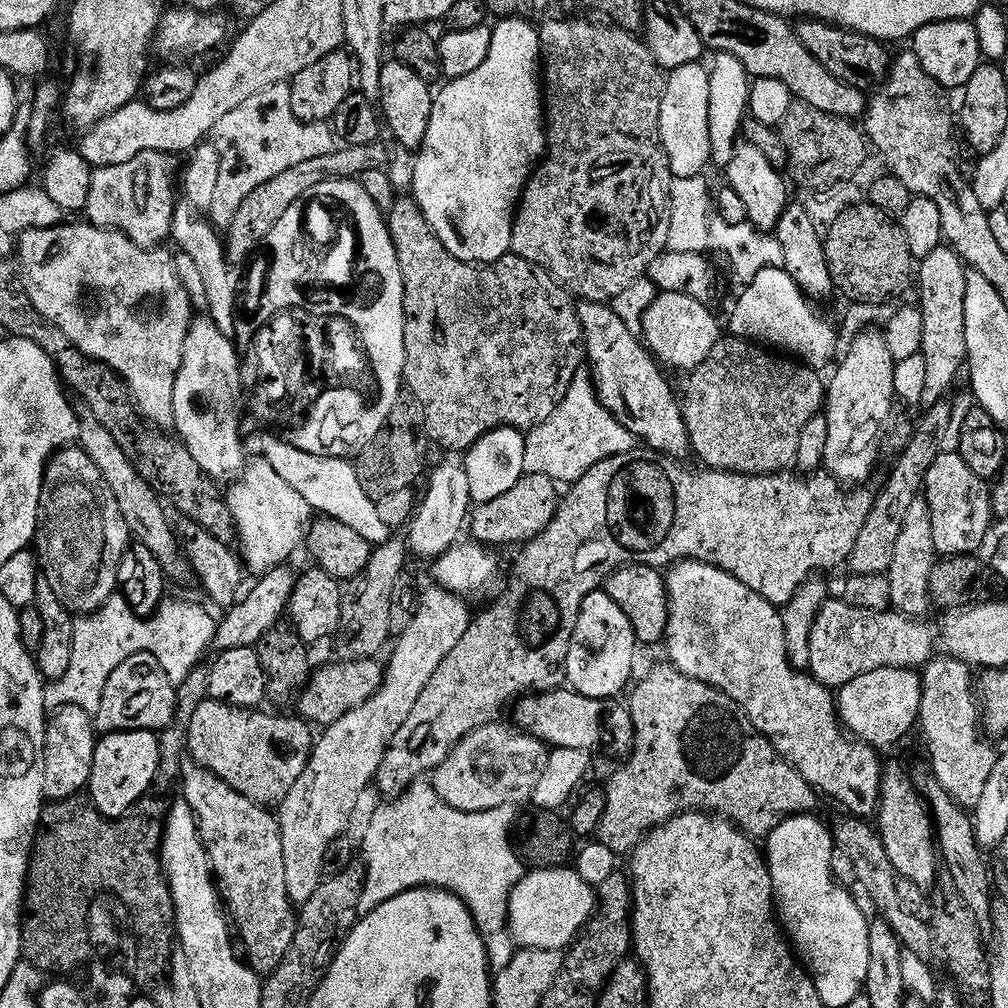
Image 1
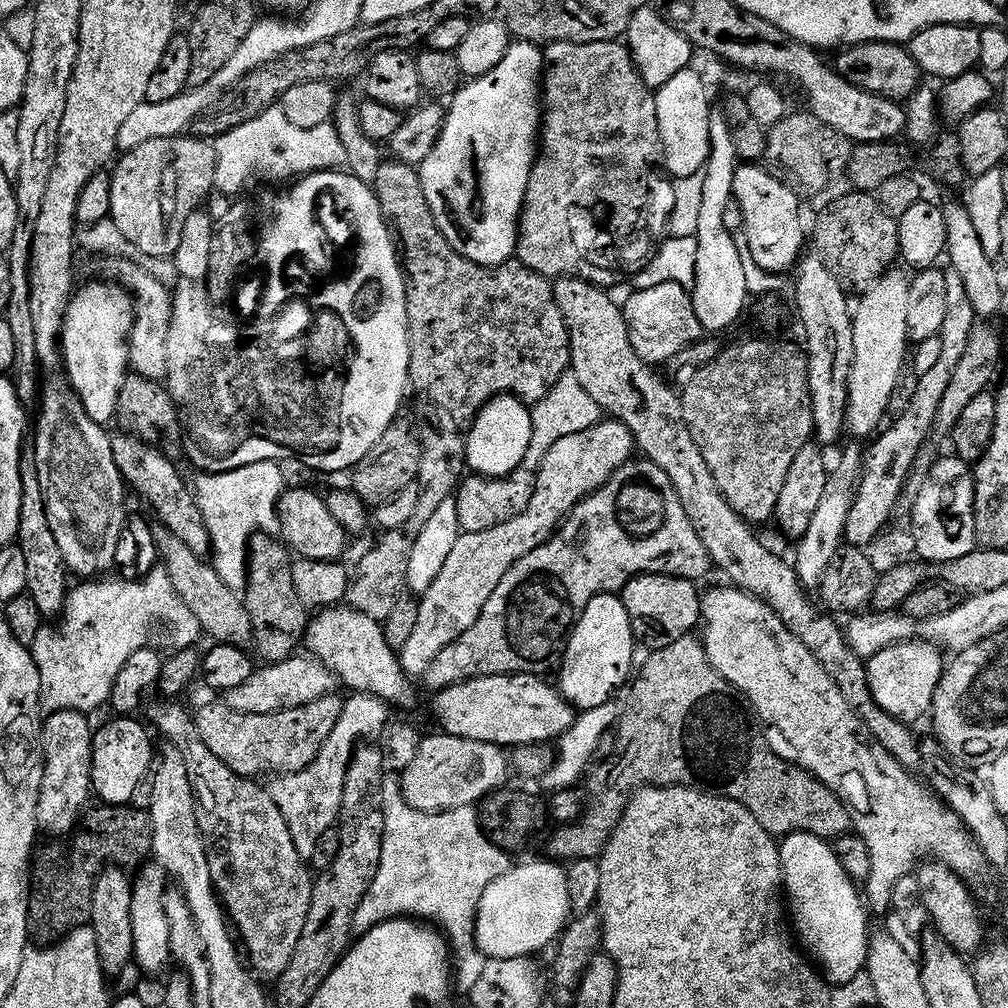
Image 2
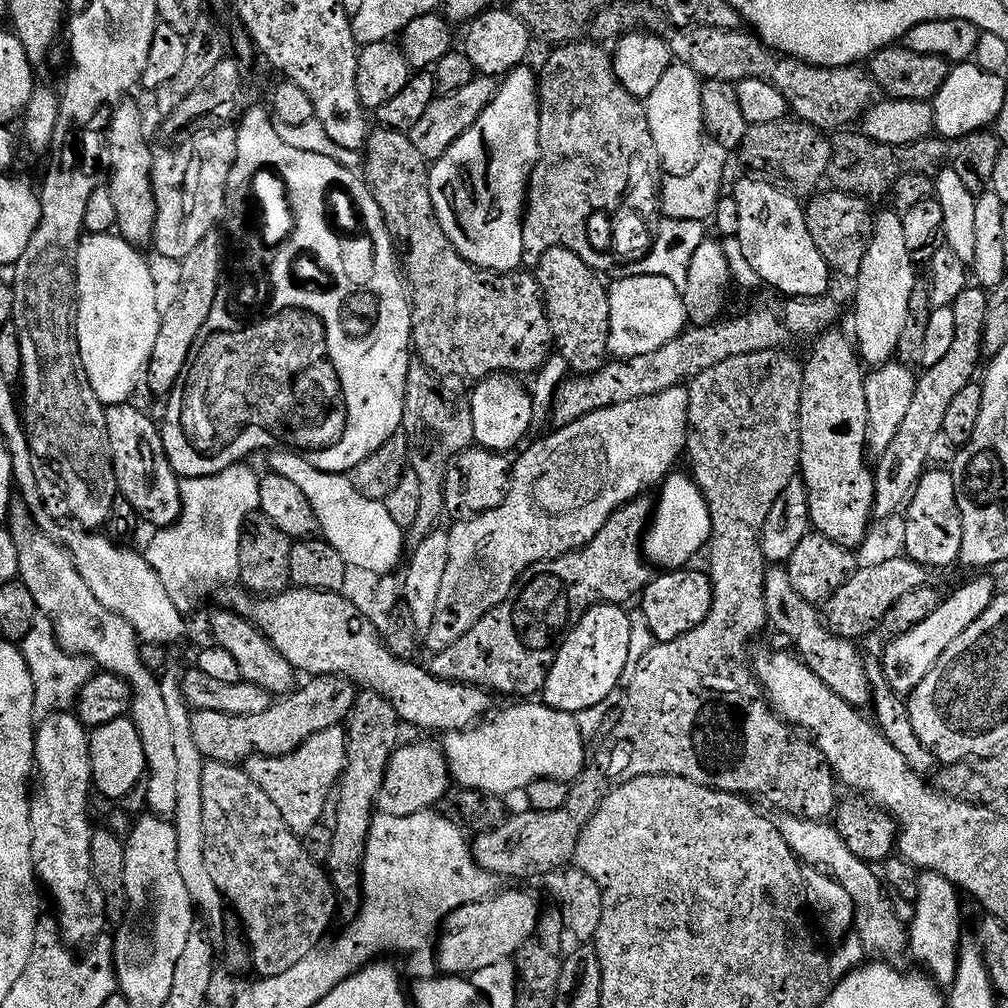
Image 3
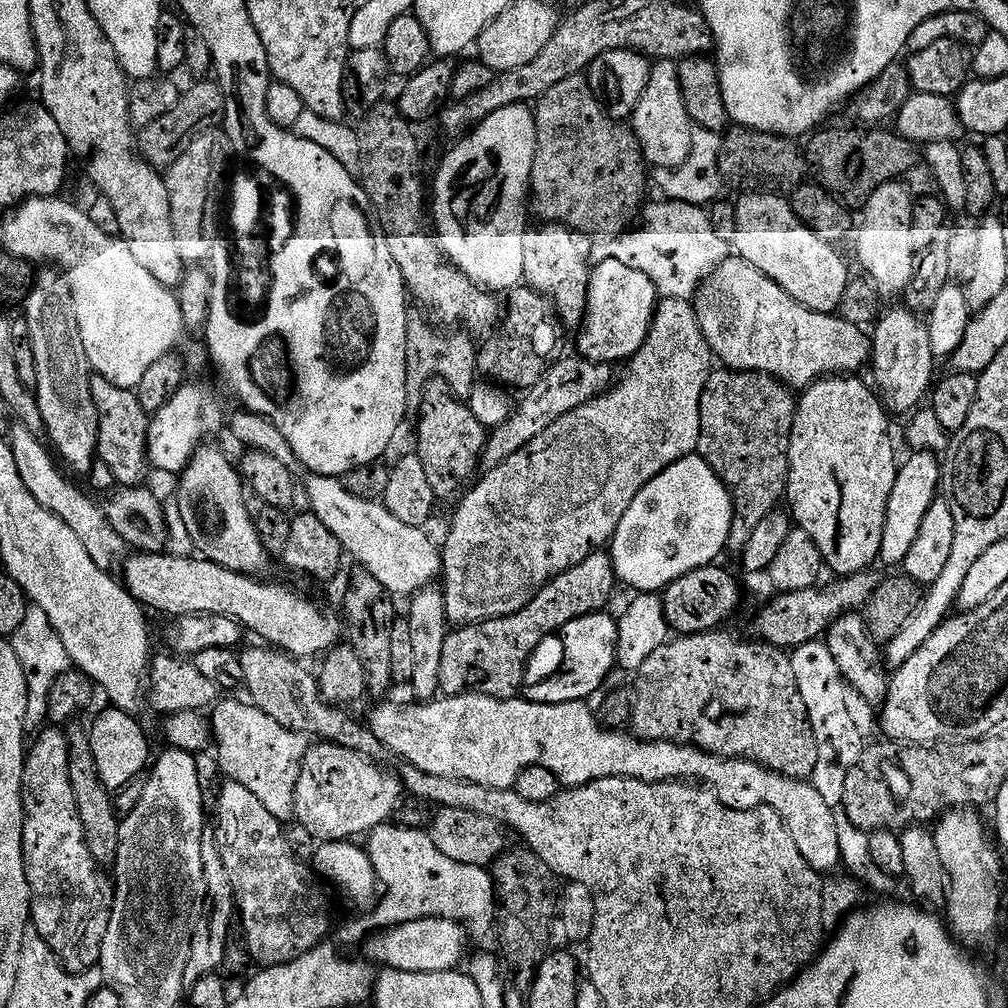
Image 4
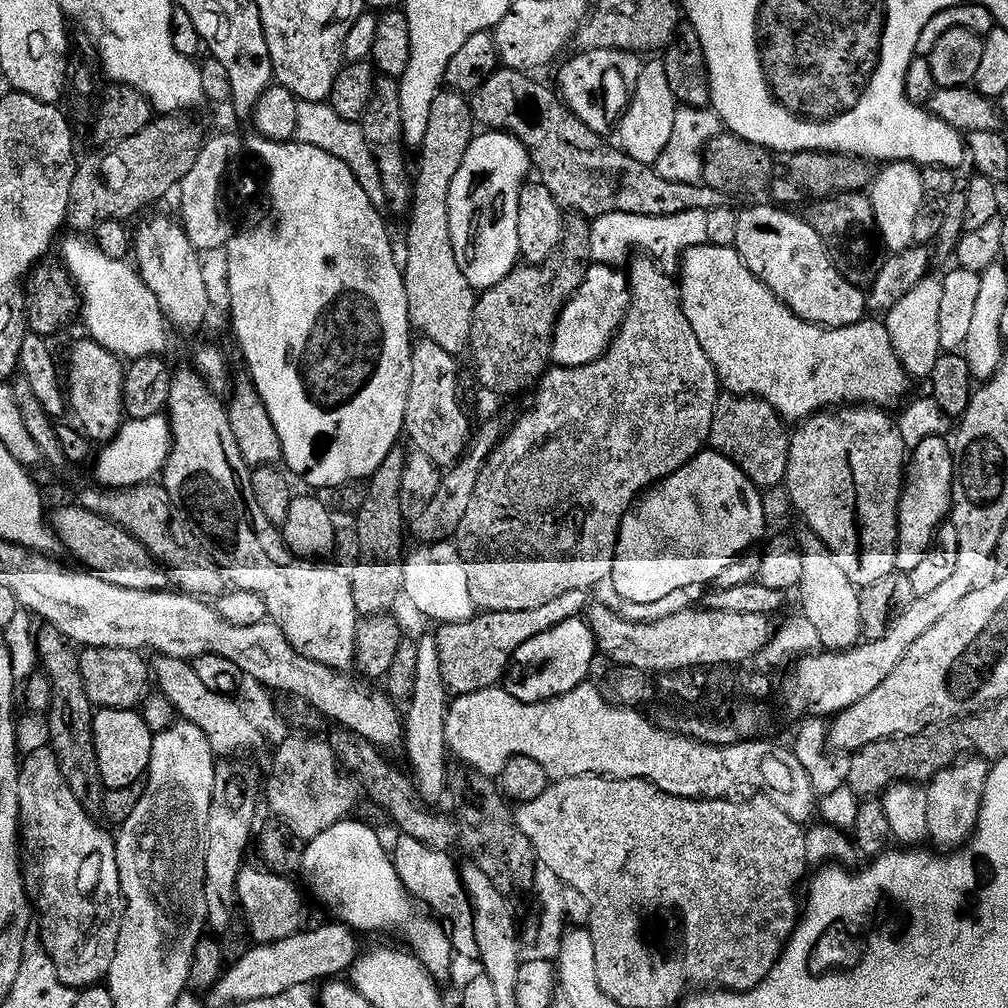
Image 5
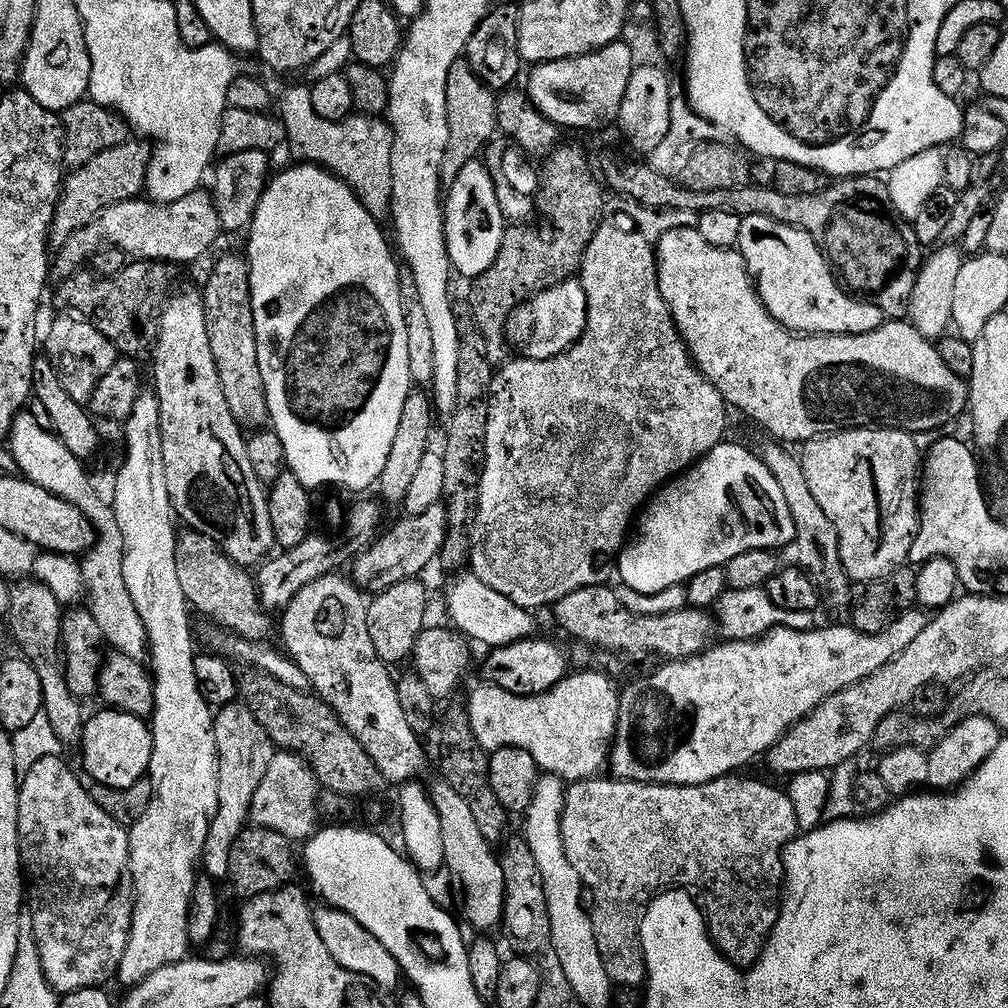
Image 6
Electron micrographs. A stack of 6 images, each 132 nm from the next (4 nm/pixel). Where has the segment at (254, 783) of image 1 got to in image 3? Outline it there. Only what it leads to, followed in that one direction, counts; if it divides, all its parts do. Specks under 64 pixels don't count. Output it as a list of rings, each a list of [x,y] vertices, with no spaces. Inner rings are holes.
[[[314,676],[307,682],[304,689],[277,699],[262,714],[235,716],[218,714],[218,710],[193,711],[190,731],[205,761],[240,766],[251,756],[284,756],[298,750],[314,734],[341,727],[356,705],[357,685],[347,676]]]

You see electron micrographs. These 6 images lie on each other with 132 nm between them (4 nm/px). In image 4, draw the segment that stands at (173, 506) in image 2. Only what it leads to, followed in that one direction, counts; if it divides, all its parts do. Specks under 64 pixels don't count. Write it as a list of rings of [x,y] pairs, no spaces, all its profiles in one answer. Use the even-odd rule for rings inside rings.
[[[93,375],[90,394],[94,396],[94,406],[98,412],[98,446],[96,454],[99,460],[110,468],[110,473],[117,485],[125,488],[139,488],[150,473],[148,463],[148,425],[150,413],[142,410],[135,391],[130,388],[119,388],[106,378]]]

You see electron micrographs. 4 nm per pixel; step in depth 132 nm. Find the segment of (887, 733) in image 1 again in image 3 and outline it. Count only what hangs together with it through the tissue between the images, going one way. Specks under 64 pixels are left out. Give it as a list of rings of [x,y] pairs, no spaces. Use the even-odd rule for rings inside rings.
[[[991,575],[977,576],[980,577],[970,581],[969,584],[962,585],[957,592],[952,592],[949,596],[947,593],[941,599],[938,610],[934,610],[934,614],[930,614],[930,618],[926,618],[926,622],[918,622],[918,626],[914,626],[914,630],[906,630],[906,634],[887,641],[888,649],[882,652],[884,677],[895,692],[911,694],[918,686],[918,682],[922,682],[922,678],[926,678],[926,674],[930,674],[934,662],[938,662],[938,658],[942,658],[942,654],[946,654],[950,642],[954,642],[954,638],[958,638],[958,634],[962,634],[969,626],[974,626],[974,622],[978,622],[978,618],[982,618],[982,614],[986,614],[986,610],[998,595],[998,584],[995,579],[991,580],[988,577]]]

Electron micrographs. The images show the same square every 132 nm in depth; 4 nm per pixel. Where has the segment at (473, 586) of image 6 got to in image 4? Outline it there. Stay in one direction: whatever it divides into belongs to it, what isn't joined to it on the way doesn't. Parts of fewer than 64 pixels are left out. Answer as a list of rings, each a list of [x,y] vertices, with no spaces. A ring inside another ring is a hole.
[[[315,474],[303,481],[302,488],[308,491],[307,507],[330,529],[330,534],[338,538],[349,557],[360,563],[383,588],[393,597],[413,597],[420,589],[433,583],[442,572],[442,552],[427,536],[425,529],[406,526],[398,522],[383,503],[375,500],[354,498],[344,488],[343,479],[335,476],[317,476]]]

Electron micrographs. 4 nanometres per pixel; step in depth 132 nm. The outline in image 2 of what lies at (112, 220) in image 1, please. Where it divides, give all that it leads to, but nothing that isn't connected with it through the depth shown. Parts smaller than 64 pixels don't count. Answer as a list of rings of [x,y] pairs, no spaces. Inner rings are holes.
[[[192,134],[154,138],[154,142],[142,142],[133,152],[125,152],[111,173],[110,186],[111,218],[118,224],[122,234],[138,246],[143,254],[150,256],[175,257],[186,218],[201,207],[208,195],[213,195],[216,182],[216,150],[207,139]]]

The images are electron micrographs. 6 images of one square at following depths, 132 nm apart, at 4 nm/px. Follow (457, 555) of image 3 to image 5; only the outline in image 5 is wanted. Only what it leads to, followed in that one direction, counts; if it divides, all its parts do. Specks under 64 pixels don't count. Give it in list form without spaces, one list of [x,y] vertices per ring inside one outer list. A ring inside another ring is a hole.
[[[640,254],[637,257],[626,268],[628,286],[632,289],[628,317],[613,338],[611,346],[602,354],[602,358],[581,368],[549,367],[534,389],[536,397],[533,398],[532,405],[517,418],[513,428],[511,425],[505,431],[500,445],[492,451],[492,456],[480,471],[474,498],[470,498],[470,510],[466,510],[466,518],[462,518],[462,526],[454,537],[456,550],[460,553],[466,570],[470,598],[477,609],[484,612],[538,610],[538,606],[546,606],[546,602],[551,602],[562,594],[570,594],[570,590],[592,590],[595,584],[600,584],[603,580],[605,583],[612,575],[616,543],[620,537],[620,523],[624,515],[632,510],[641,493],[686,466],[705,451],[706,445],[712,439],[714,410],[722,395],[720,377],[717,376],[706,350],[702,350],[702,342],[698,342],[698,334],[694,334],[694,326],[690,326],[690,318],[686,318],[684,308],[680,305],[677,281],[651,256]]]

